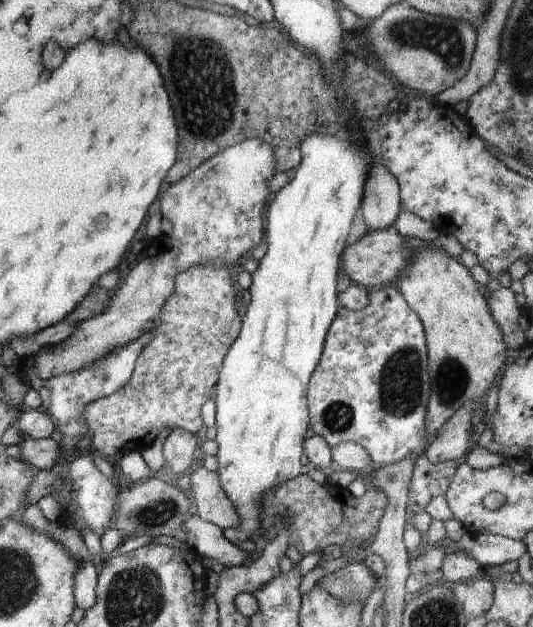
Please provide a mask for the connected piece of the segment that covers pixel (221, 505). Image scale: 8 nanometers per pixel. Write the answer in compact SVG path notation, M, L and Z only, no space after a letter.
M199 463L189 476L190 483L186 492L192 503L193 513L218 525L222 530L236 528L240 519L221 489L219 474Z

